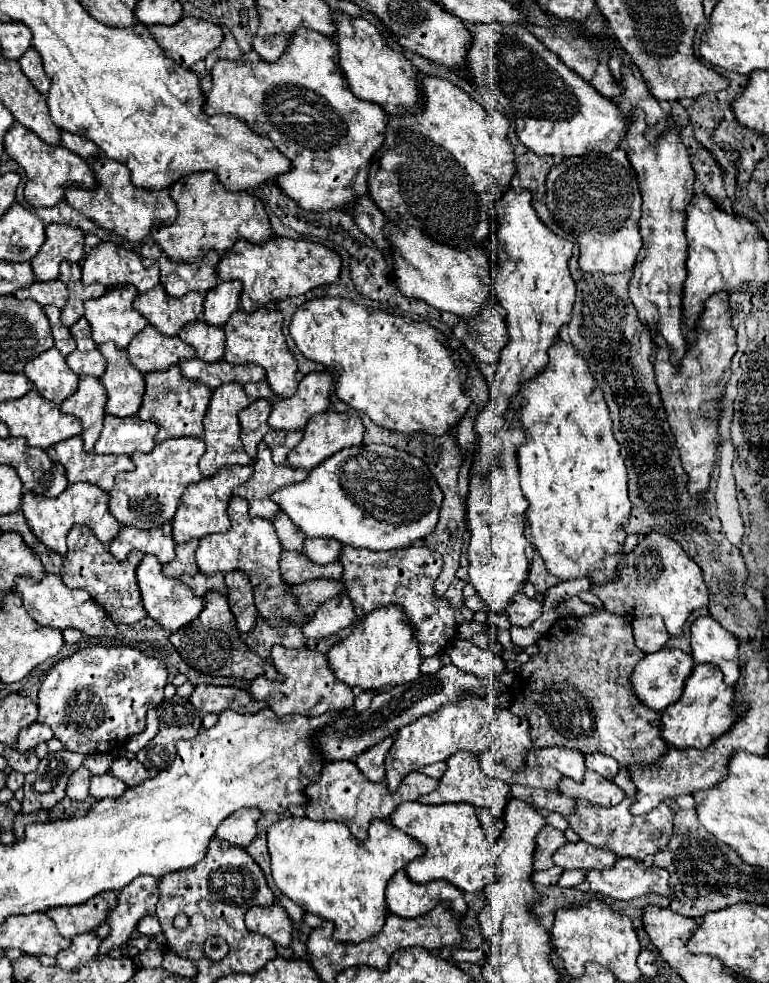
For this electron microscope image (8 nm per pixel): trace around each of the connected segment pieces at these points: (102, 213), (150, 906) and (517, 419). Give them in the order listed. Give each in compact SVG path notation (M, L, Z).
M99 157L93 161L93 171L97 175L99 187L93 191L83 189L67 189L65 201L75 209L81 211L87 219L99 223L99 227L109 229L129 243L145 243L145 237L157 225L171 225L177 219L175 201L169 195L169 189L163 191L141 191L131 183L131 175L127 167L119 161L111 161L107 157Z
M149 875L133 879L123 891L120 891L117 907L107 917L111 933L101 941L97 957L101 959L107 957L113 949L121 949L127 943L129 935L135 931L137 923L145 915L155 915L157 899L157 879L151 879Z
M557 341L549 349L549 363L533 379L519 387L505 413L507 425L521 427L525 443L517 449L517 463L521 471L521 491L529 501L525 511L527 539L541 553L547 569L563 581L589 575L593 583L605 583L617 575L617 565L623 563L621 547L625 543L623 527L629 521L631 501L627 497L627 471L619 453L619 443L613 435L611 417L603 391L595 383L587 361L573 343Z

